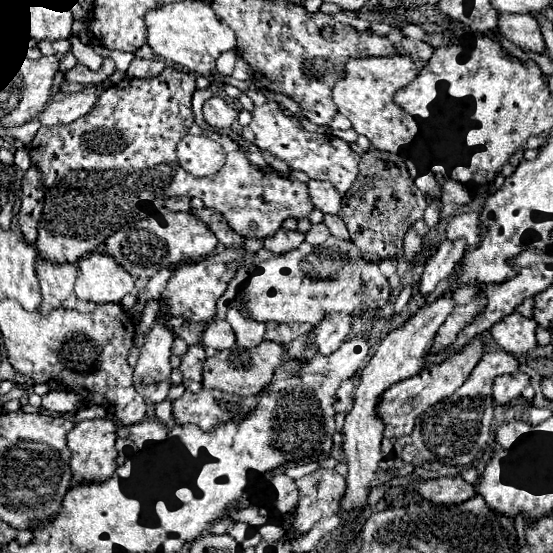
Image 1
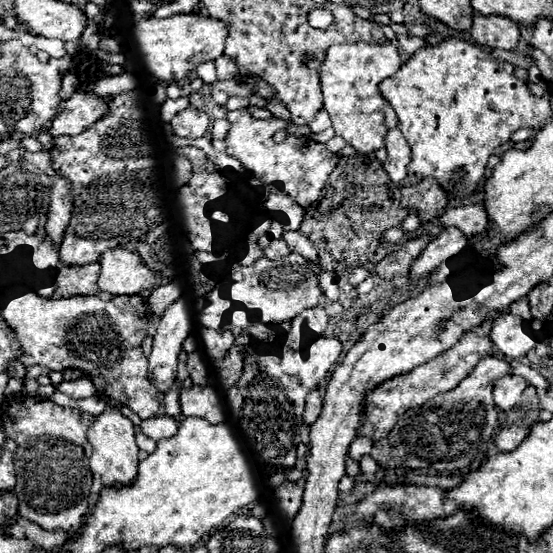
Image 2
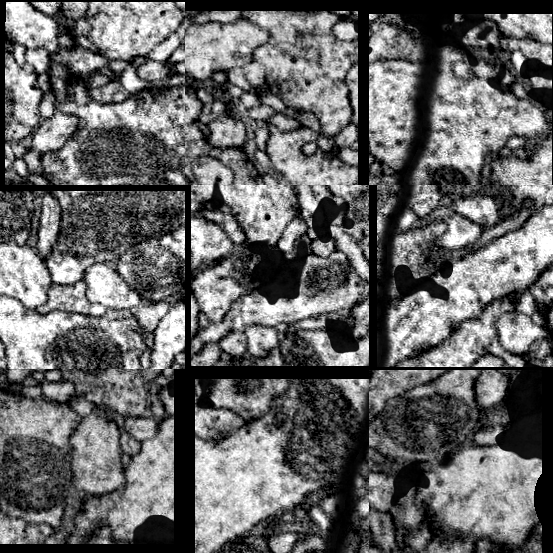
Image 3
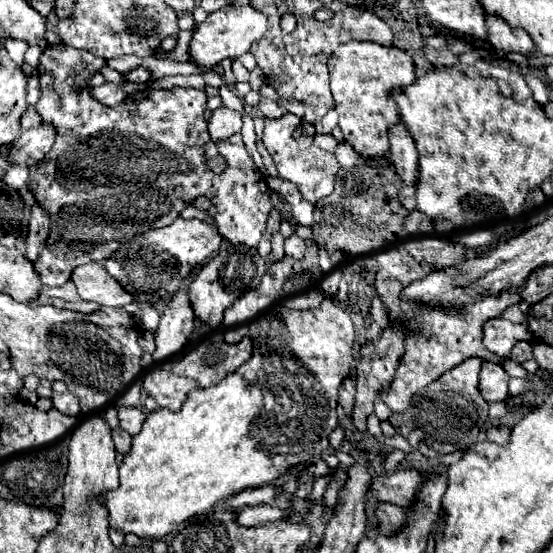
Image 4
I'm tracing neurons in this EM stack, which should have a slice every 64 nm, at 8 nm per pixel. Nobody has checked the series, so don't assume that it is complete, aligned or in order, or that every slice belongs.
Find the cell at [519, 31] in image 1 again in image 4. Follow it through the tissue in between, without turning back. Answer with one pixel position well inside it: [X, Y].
[501, 37]

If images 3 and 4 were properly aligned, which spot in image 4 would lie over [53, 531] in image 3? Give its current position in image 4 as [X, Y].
[53, 525]

